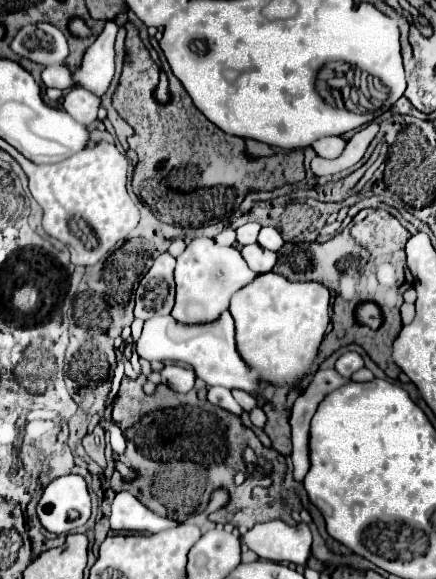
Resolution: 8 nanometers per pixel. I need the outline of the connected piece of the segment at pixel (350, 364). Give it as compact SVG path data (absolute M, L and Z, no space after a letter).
M344 353L338 361L336 361L336 371L344 377L350 377L354 371L362 369L364 361L358 353Z

